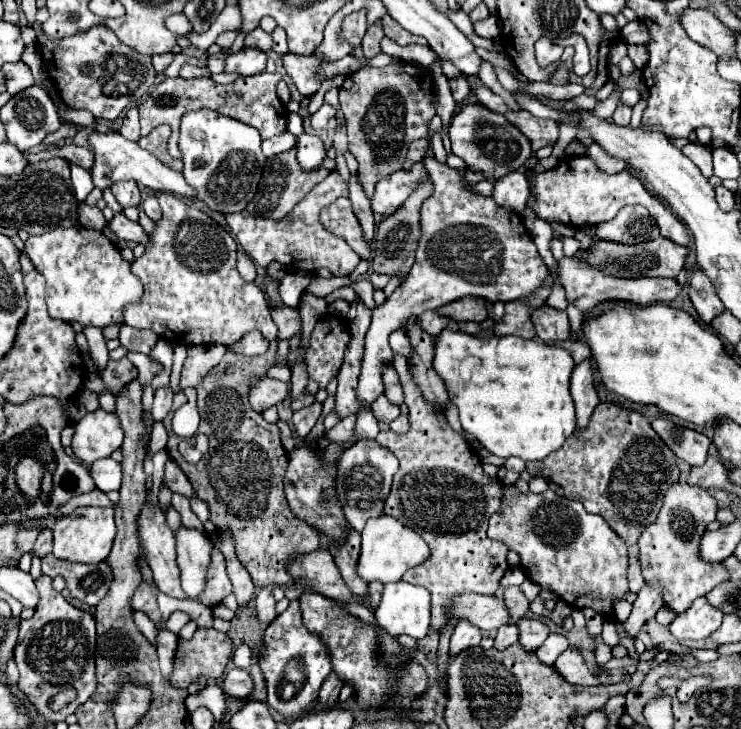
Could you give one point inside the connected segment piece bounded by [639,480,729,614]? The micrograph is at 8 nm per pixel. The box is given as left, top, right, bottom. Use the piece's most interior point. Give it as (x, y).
(668, 549)

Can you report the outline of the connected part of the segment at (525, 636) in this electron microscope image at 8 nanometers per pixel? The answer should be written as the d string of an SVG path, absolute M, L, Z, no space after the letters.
M521 618L517 622L519 626L519 642L523 648L527 650L533 650L533 648L539 648L543 644L543 640L549 636L549 626L543 624L541 620L537 618Z

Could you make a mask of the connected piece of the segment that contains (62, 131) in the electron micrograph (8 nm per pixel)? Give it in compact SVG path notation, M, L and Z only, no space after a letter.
M61 126L57 132L53 132L53 136L47 136L43 140L43 144L53 144L53 142L59 142L59 140L65 140L65 138L73 138L77 134L75 128L69 128L69 126Z

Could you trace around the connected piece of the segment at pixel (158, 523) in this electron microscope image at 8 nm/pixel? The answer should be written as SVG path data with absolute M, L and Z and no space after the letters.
M166 449L157 452L153 456L153 484L147 492L147 502L143 504L141 508L141 514L137 518L137 536L139 536L139 542L143 544L145 548L145 554L147 554L147 560L149 560L149 568L153 572L153 580L155 584L159 586L161 592L173 596L173 598L185 598L181 586L179 586L179 568L175 564L175 536L173 532L169 530L167 522L165 522L165 512L161 510L159 506L159 500L157 500L157 492L159 492L159 486L161 486L161 480L163 480L163 470L165 470L165 464L168 460L168 453Z

